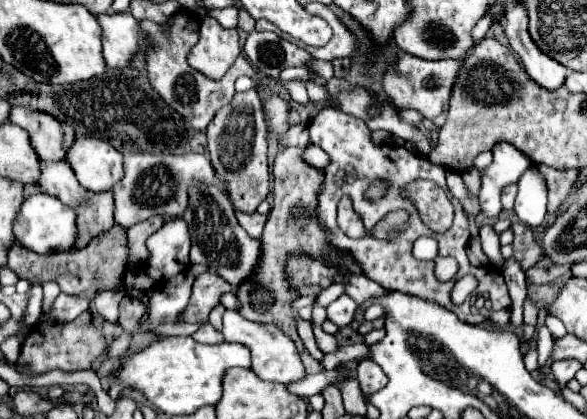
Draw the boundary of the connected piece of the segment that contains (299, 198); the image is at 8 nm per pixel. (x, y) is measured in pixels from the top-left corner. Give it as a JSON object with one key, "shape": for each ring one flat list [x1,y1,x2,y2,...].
{"shape":[[285,148,277,154,275,158,275,166,273,166,273,208,269,212,261,242,263,242,263,258,261,258,261,266,255,268,255,274,251,274,251,278,245,278,245,282,241,286,235,288,235,296,239,302,239,314,245,316,247,320,255,320,255,322,273,322,277,324,283,332,291,334,303,366,307,370,307,374,317,374,323,370,321,362,317,362,315,358,311,358,311,354,305,350,299,334,297,334,297,318,299,314,291,308,293,300,299,298,299,294,291,294,291,284,287,278,287,260,289,256,299,256,299,254,311,254,311,258,319,258,323,260,327,266,339,266,343,254,343,250,333,248,331,244,327,244,325,234,319,226,319,220,315,218,315,206,317,206,317,196,323,184,323,172,315,170,313,166,307,166,307,162,303,162,303,150,305,148]]}

